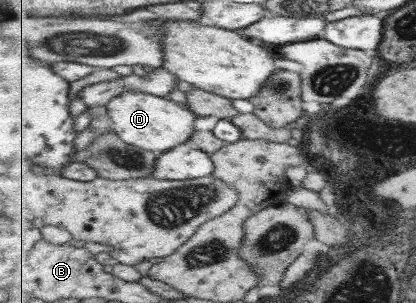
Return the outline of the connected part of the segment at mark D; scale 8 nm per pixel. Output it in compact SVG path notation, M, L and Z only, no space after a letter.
M125 91L106 104L107 116L111 119L113 130L129 144L150 150L158 156L179 145L189 142L197 131L199 116L187 104L151 94L150 92Z

